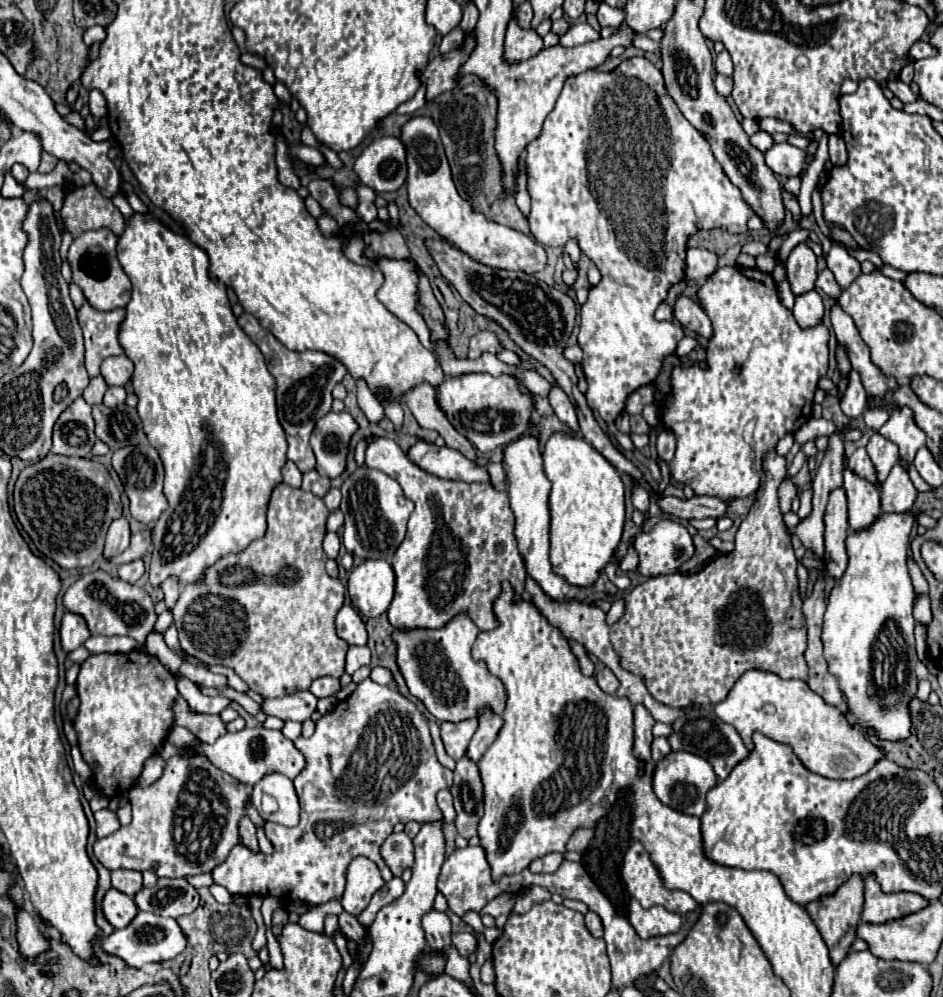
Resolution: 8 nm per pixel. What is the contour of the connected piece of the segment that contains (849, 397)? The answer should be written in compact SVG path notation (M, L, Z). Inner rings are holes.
M856 370L850 372L848 376L848 388L846 388L846 396L842 398L840 406L844 410L844 414L850 418L850 420L856 420L858 416L864 414L866 410L866 392L864 392L864 386L860 382L860 376Z

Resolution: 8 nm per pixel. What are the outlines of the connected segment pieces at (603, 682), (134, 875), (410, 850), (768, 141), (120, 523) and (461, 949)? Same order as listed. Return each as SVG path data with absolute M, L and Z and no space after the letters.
M602 668L602 670L596 674L596 680L598 680L598 686L600 686L604 692L608 692L608 694L616 694L616 690L618 690L618 686L620 686L618 678L614 676L614 672L612 672L610 668Z
M114 870L112 872L112 886L128 896L138 894L138 890L144 888L142 884L142 874L134 870Z
M404 832L392 834L382 844L382 856L390 866L392 874L402 876L404 868L410 868L414 864L414 844Z
M758 132L758 134L754 134L754 136L750 138L750 142L752 142L760 152L766 152L766 150L770 150L770 146L774 146L774 140L772 140L772 136L770 136L768 132Z
M124 518L114 520L110 524L110 530L108 530L108 536L106 536L104 560L110 560L110 558L122 554L122 550L126 550L128 542L130 542L130 526L128 526L128 520L124 520Z
M458 932L458 934L452 934L450 940L452 940L452 946L458 950L458 954L462 954L464 958L474 954L474 950L476 950L476 938L474 938L474 934Z

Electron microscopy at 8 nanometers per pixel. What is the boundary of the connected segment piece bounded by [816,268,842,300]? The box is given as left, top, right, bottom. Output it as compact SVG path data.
M826 268L826 270L822 270L820 274L818 274L818 280L816 280L816 286L818 288L822 288L830 298L838 298L840 296L840 292L842 292L842 288L838 286L838 282L836 282L836 278L834 278L834 274Z

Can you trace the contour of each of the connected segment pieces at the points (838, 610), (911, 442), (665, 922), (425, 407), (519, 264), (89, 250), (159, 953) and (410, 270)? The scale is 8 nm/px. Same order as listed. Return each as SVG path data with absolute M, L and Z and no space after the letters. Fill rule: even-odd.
M908 512L884 514L878 516L872 526L848 534L848 568L828 596L822 628L824 658L846 698L846 720L864 734L868 734L868 728L874 728L876 736L888 742L902 742L910 738L912 714L908 710L908 702L916 696L918 688L914 672L918 662L914 646L916 620L912 616L914 588L906 566L906 550L914 522L916 516ZM876 656L878 664L896 666L896 682L902 682L898 688L888 690L884 698L878 696L870 676Z
M908 408L892 410L890 420L880 428L880 434L892 440L900 448L900 458L912 462L916 452L926 444L926 434L914 424L912 412Z
M636 900L630 902L628 920L630 920L630 924L634 926L634 930L640 938L674 934L682 926L682 916L680 914L668 912L664 906L652 906L652 908L646 910Z
M430 384L416 386L410 392L406 392L402 400L412 410L412 414L416 416L422 428L436 430L446 440L446 446L460 450L466 458L472 460L476 458L472 444L460 432L456 432L456 428L448 422L446 414L442 414L442 408L438 406L438 398L436 398L436 388L432 388Z
M414 118L404 124L402 142L408 150L406 186L410 206L430 228L434 228L442 238L452 242L470 258L490 268L522 270L526 274L534 274L546 266L546 252L536 240L498 222L490 222L482 212L474 210L474 206L470 206L470 202L466 202L458 194L444 154L444 146L438 136L438 128L430 118Z
M100 228L74 238L68 250L68 260L74 274L72 280L82 288L86 300L96 310L114 310L126 306L126 302L130 300L130 278L126 276L116 258L116 244L118 236L114 236L112 230Z
M140 912L128 928L116 930L112 936L102 938L102 948L106 952L120 956L130 966L136 966L136 968L144 964L154 964L154 962L176 958L180 952L184 952L186 946L188 946L188 938L186 934L182 934L182 928L178 926L174 918L164 918L164 916L148 914L148 912Z
M382 258L376 262L378 268L384 272L384 284L378 290L378 300L402 322L406 322L420 338L420 342L432 348L430 330L424 318L418 314L418 276L416 264L406 260L388 260Z

